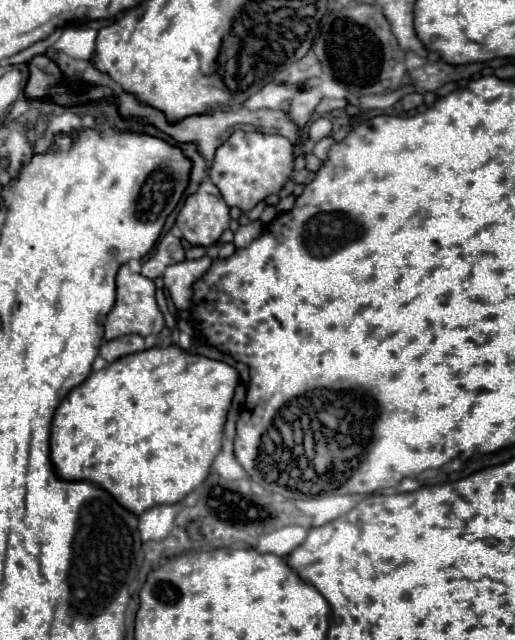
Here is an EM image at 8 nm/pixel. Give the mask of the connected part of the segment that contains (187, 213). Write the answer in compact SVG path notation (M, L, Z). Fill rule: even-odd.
M204 180L198 192L184 200L176 224L182 230L182 236L194 246L208 248L218 242L230 224L230 214L218 188L210 180Z

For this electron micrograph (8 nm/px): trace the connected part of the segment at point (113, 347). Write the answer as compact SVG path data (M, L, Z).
M120 336L116 340L110 340L110 342L104 342L100 346L100 356L106 360L106 362L114 362L122 356L128 356L132 352L142 352L146 350L146 344L144 344L144 338L142 336Z

